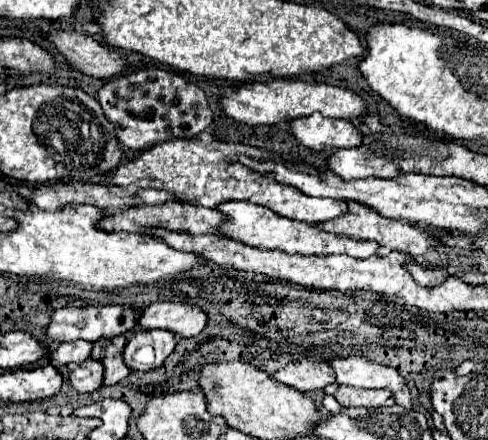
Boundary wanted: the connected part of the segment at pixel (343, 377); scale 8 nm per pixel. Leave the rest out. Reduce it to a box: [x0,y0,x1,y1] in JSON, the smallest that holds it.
[327,356,411,408]

